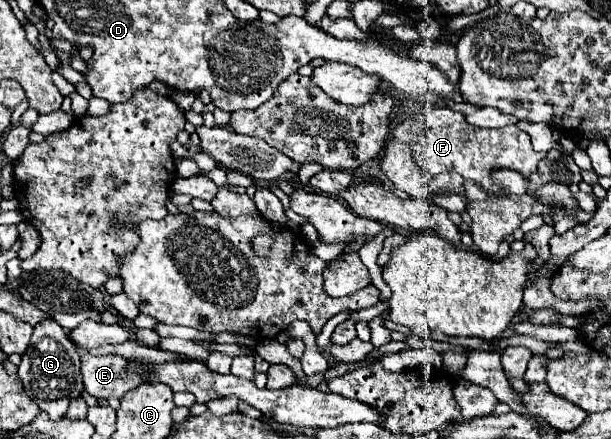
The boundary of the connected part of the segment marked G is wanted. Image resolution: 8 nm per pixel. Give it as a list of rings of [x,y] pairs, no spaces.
[[[46,319],[34,327],[30,347],[22,355],[22,363],[18,367],[18,377],[24,385],[26,395],[40,407],[40,411],[46,411],[50,419],[64,417],[70,399],[78,399],[82,395],[84,383],[80,373],[78,349],[54,319]]]

